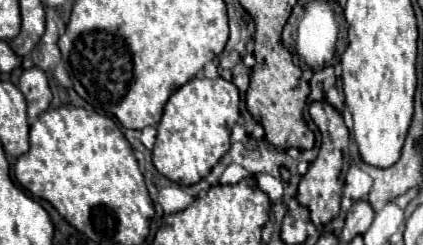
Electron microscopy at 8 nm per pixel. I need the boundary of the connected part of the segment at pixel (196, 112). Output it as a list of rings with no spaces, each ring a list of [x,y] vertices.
[[[193,78],[177,88],[165,104],[163,118],[157,124],[157,142],[153,148],[155,168],[179,186],[197,184],[231,146],[231,128],[239,120],[239,90],[223,78]]]

